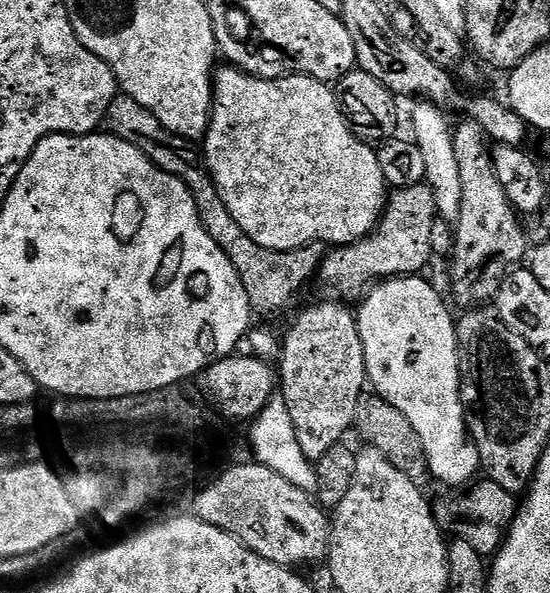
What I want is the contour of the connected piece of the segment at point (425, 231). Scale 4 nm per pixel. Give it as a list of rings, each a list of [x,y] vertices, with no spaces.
[[[425,182],[395,190],[389,196],[386,210],[375,230],[357,243],[335,246],[327,254],[320,268],[320,280],[331,291],[331,296],[351,301],[369,292],[381,280],[425,272],[422,270],[429,265],[434,255],[432,225],[437,218],[436,197]]]

